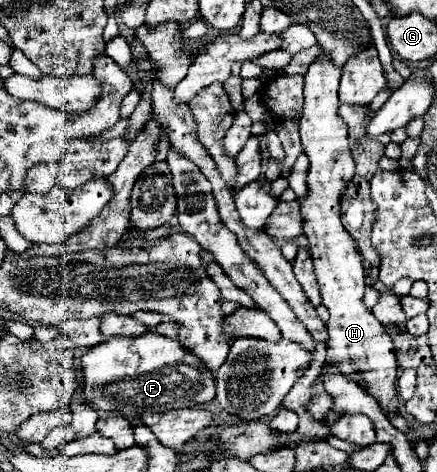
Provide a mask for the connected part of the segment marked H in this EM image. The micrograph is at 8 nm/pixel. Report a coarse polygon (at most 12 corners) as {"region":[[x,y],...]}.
{"region":[[327,54],[305,74],[305,236],[327,362],[397,410],[395,346],[341,224],[355,174]]}

